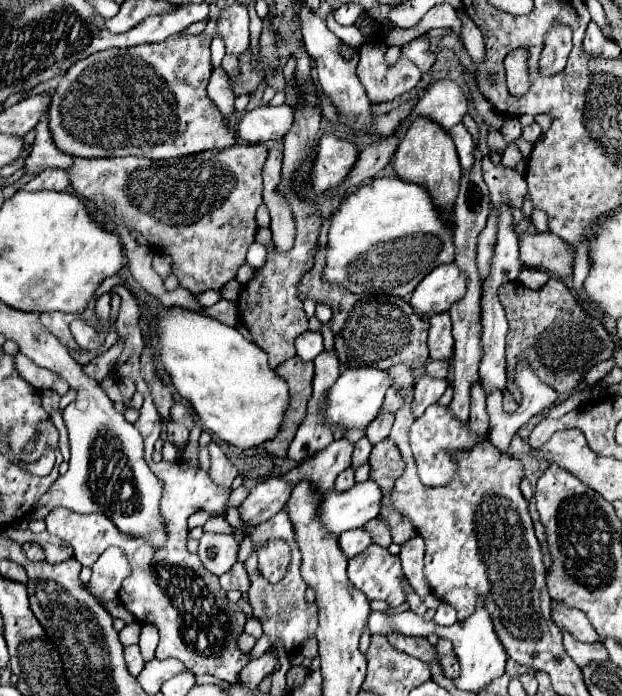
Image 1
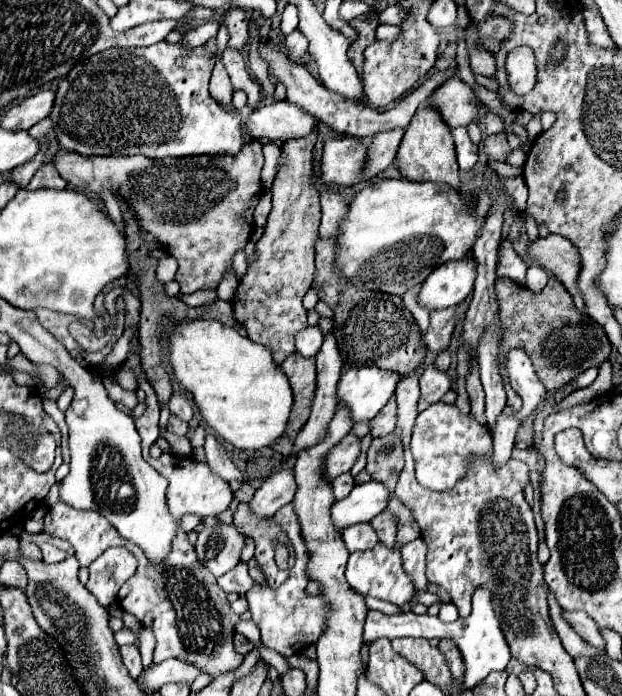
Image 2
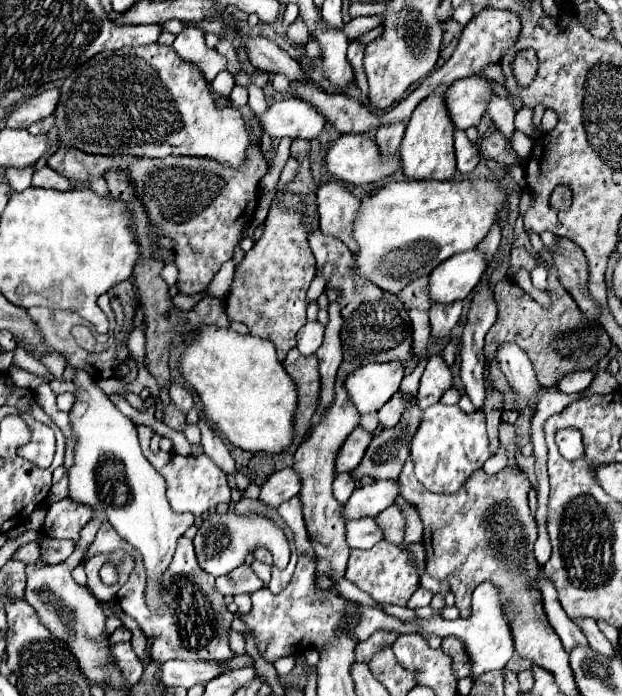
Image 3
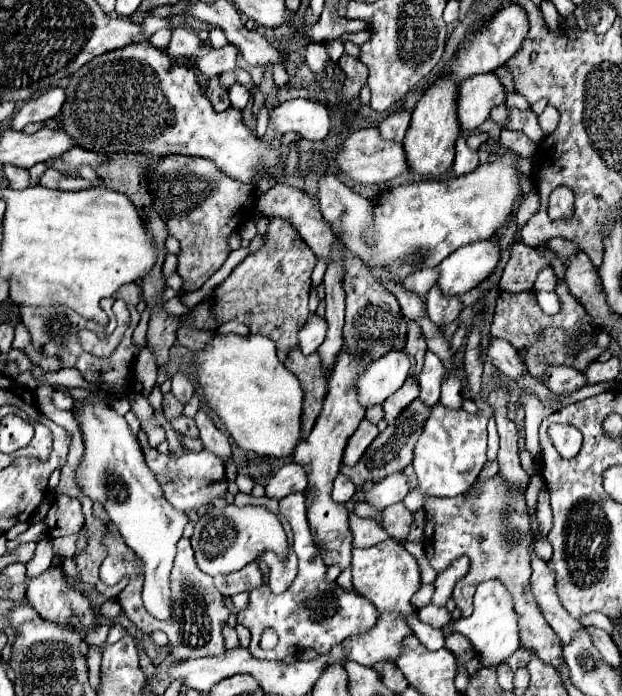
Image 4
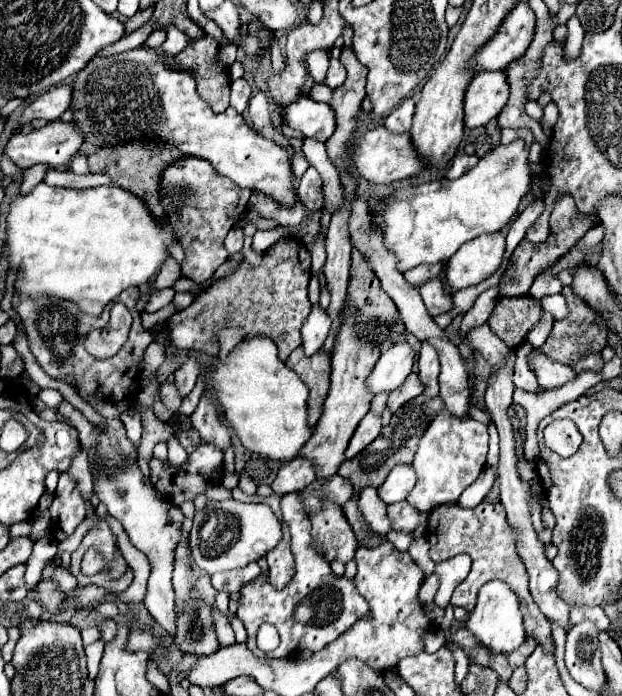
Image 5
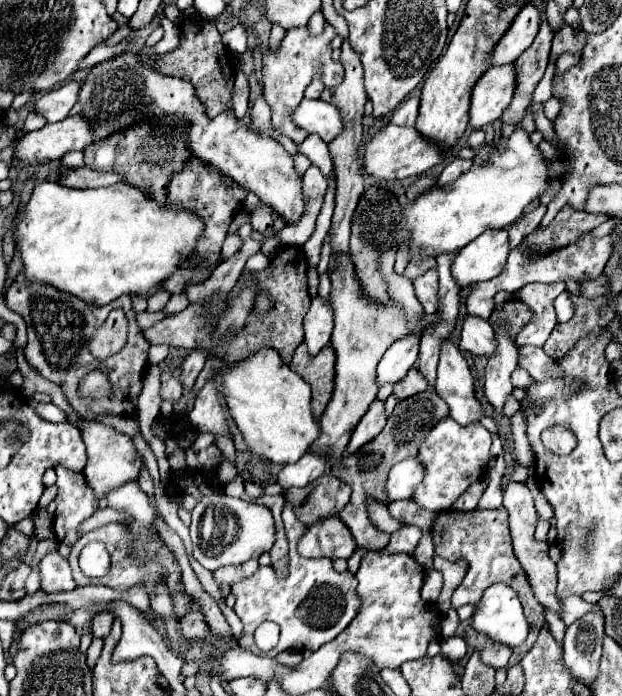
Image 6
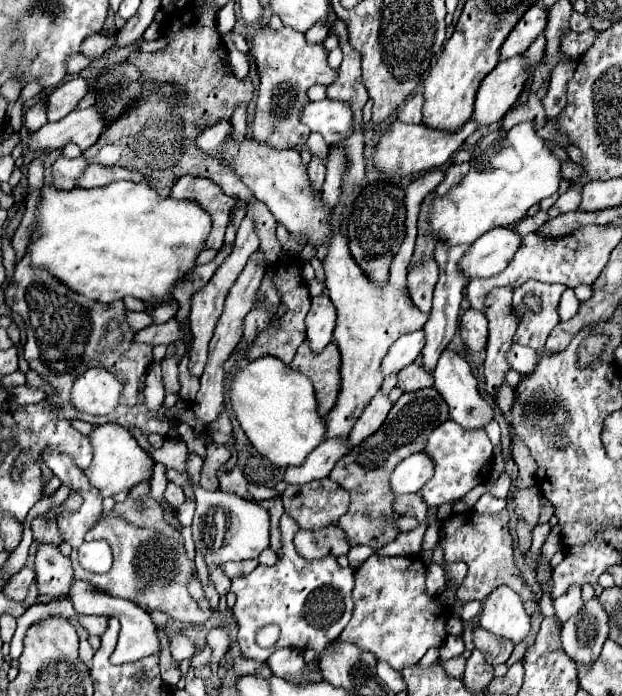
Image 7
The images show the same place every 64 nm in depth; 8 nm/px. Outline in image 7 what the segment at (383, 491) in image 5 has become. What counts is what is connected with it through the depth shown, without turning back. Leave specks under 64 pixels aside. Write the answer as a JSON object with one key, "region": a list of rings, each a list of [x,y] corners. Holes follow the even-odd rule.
{"region":[[[424,452],[412,454],[394,468],[390,476],[392,492],[396,496],[414,494],[430,480],[432,472],[434,472],[434,462],[428,456],[424,456]]]}

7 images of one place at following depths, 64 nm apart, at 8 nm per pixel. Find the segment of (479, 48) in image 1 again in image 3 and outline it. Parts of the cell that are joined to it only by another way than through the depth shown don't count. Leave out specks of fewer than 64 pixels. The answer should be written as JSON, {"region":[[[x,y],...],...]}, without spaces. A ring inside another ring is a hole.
{"region":[[[488,64],[486,68],[482,68],[478,74],[482,74],[484,78],[490,78],[490,80],[496,80],[500,84],[504,84],[504,76],[502,76],[502,68],[498,64]]]}

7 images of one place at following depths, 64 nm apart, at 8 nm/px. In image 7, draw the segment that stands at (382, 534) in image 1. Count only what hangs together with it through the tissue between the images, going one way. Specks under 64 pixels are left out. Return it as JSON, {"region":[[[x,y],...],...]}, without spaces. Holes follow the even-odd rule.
{"region":[[[404,494],[404,496],[396,496],[394,498],[394,514],[398,516],[412,516],[422,524],[434,524],[438,518],[428,518],[428,508],[422,502],[420,494]]]}

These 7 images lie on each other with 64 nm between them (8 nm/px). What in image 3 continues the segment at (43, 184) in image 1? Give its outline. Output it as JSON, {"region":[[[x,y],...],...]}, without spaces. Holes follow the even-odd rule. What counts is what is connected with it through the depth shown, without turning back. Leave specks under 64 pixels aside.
{"region":[[[48,166],[34,172],[32,186],[36,186],[36,188],[54,188],[54,190],[70,190],[72,188],[70,182],[64,180],[64,176],[60,176],[58,172],[54,172]]]}

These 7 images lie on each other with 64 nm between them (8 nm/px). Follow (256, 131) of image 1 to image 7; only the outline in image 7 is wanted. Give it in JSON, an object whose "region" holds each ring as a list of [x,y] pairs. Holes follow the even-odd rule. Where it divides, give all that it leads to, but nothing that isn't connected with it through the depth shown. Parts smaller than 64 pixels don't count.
{"region":[[[320,100],[308,102],[300,114],[300,122],[312,132],[324,136],[326,144],[332,146],[352,132],[352,110],[350,104],[340,100]]]}

